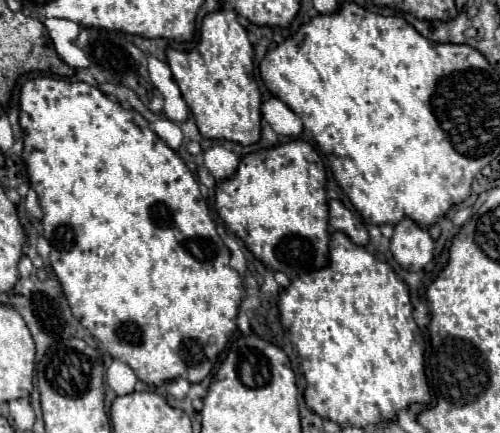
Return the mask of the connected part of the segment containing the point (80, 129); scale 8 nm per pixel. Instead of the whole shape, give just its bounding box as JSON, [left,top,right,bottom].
[20,78,242,386]

